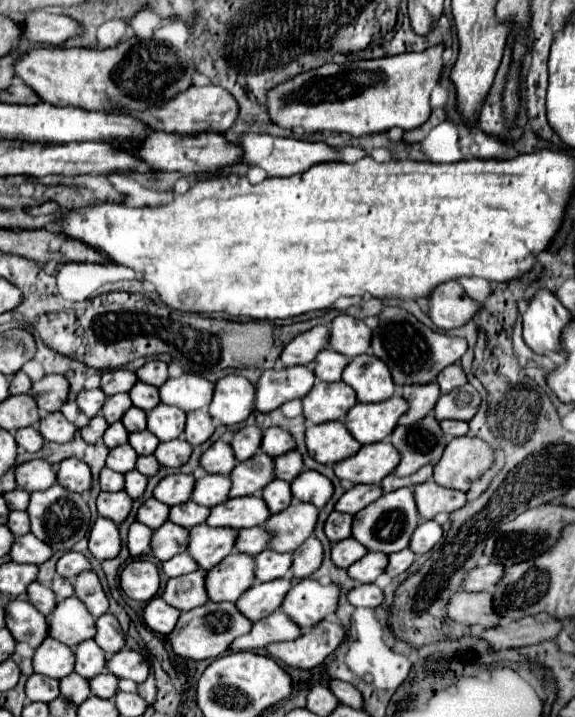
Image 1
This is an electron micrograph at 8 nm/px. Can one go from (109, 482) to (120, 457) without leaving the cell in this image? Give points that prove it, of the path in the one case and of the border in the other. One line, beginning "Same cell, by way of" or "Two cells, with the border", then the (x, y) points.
Two cells, with the border (105, 466), (112, 469), (112, 471), (117, 471), (118, 473), (124, 474)

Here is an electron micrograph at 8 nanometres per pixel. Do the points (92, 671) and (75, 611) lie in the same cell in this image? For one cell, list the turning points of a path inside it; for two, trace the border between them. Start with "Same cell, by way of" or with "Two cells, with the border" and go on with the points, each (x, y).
Two cells, with the border (74, 648), (76, 648), (78, 645), (80, 645), (80, 643), (83, 643), (84, 641), (90, 639), (94, 640)

